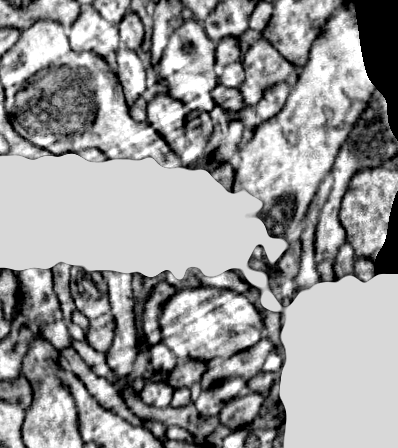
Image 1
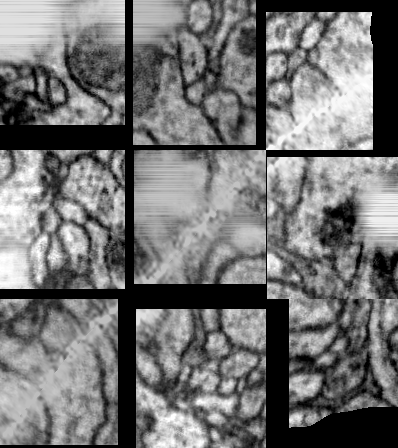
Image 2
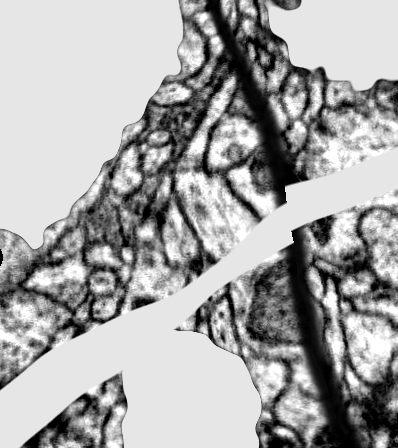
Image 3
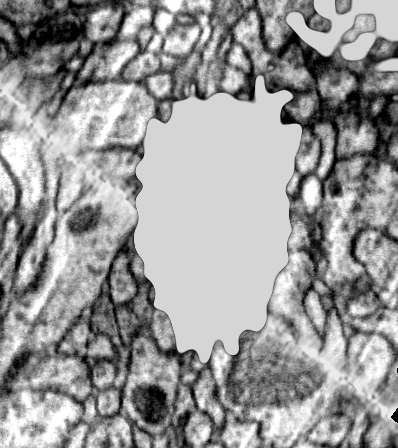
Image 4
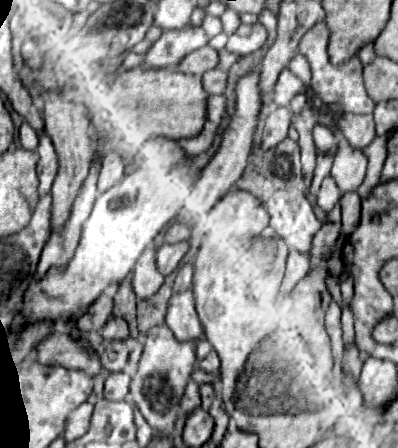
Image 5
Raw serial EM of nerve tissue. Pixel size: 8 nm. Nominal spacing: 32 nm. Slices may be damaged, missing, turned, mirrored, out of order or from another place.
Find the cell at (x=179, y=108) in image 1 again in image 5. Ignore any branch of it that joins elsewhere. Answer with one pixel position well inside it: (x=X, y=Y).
(x=181, y=317)

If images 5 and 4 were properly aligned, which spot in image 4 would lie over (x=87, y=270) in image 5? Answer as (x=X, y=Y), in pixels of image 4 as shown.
(x=61, y=290)

